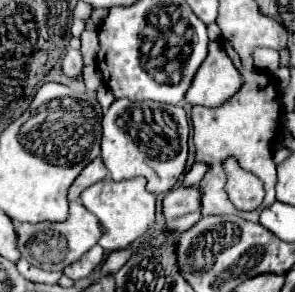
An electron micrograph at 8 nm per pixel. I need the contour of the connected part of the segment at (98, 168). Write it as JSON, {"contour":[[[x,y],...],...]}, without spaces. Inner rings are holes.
{"contour":[[[94,159],[92,163],[88,163],[88,167],[84,167],[84,171],[76,177],[76,181],[72,183],[72,187],[68,189],[68,201],[78,199],[80,193],[82,193],[82,189],[86,189],[86,187],[90,187],[90,185],[106,179],[106,175],[108,175],[108,171],[106,171],[102,159]]]}

